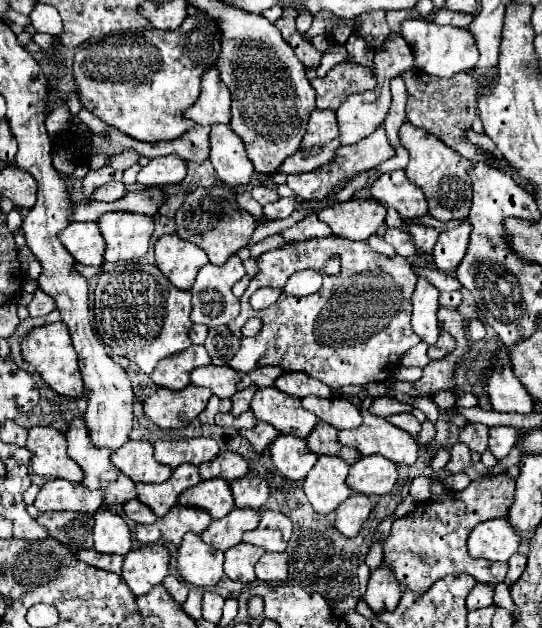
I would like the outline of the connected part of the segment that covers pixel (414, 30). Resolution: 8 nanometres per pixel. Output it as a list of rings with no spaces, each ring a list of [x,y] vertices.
[[[420,18],[420,20],[406,20],[402,24],[402,36],[406,38],[408,44],[414,46],[416,66],[426,74],[432,74],[432,76],[438,76],[438,78],[452,78],[460,72],[470,72],[478,62],[476,40],[464,28],[436,26],[434,22],[430,24],[424,18]]]

